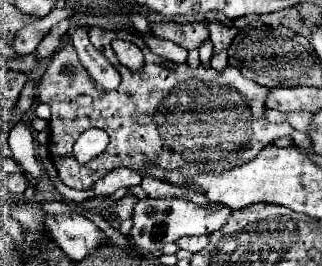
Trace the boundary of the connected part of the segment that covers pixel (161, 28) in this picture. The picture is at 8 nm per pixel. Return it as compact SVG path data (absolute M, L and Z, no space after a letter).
M151 22L151 32L159 38L171 40L185 50L199 48L205 38L209 38L207 26L203 22L193 22L193 24L175 24L175 22Z

